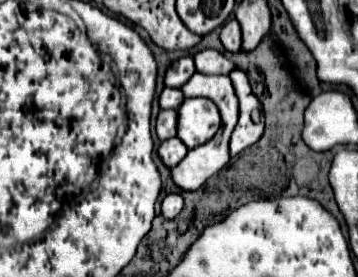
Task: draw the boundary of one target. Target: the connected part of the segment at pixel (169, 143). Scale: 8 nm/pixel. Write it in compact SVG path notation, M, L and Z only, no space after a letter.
M178 137L162 141L162 145L158 149L158 155L162 157L166 167L176 167L186 157L186 153L188 153L188 149L186 149L186 145L182 145L182 141Z

